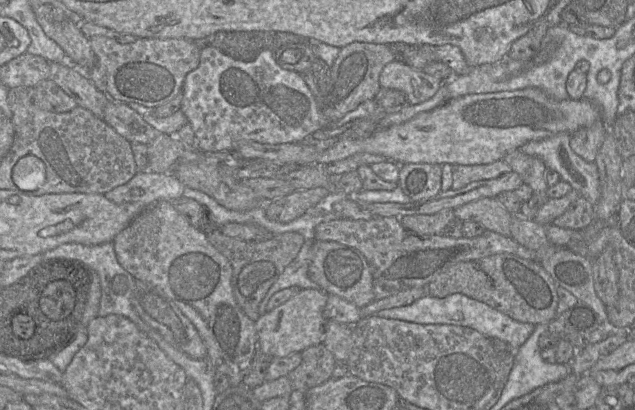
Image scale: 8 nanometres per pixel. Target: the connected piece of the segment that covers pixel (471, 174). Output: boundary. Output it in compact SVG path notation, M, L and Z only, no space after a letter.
M502 159L490 164L452 165L451 190L458 190L475 181L497 178L511 171L511 167Z

